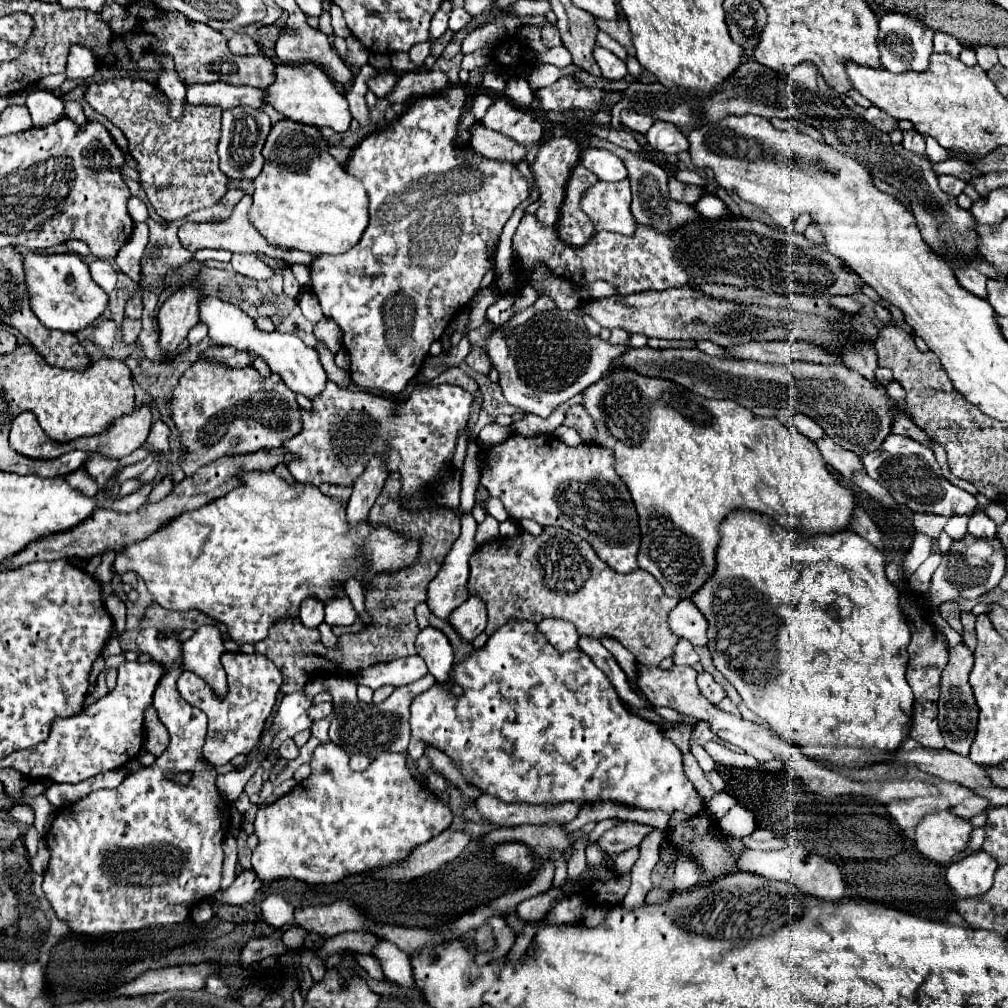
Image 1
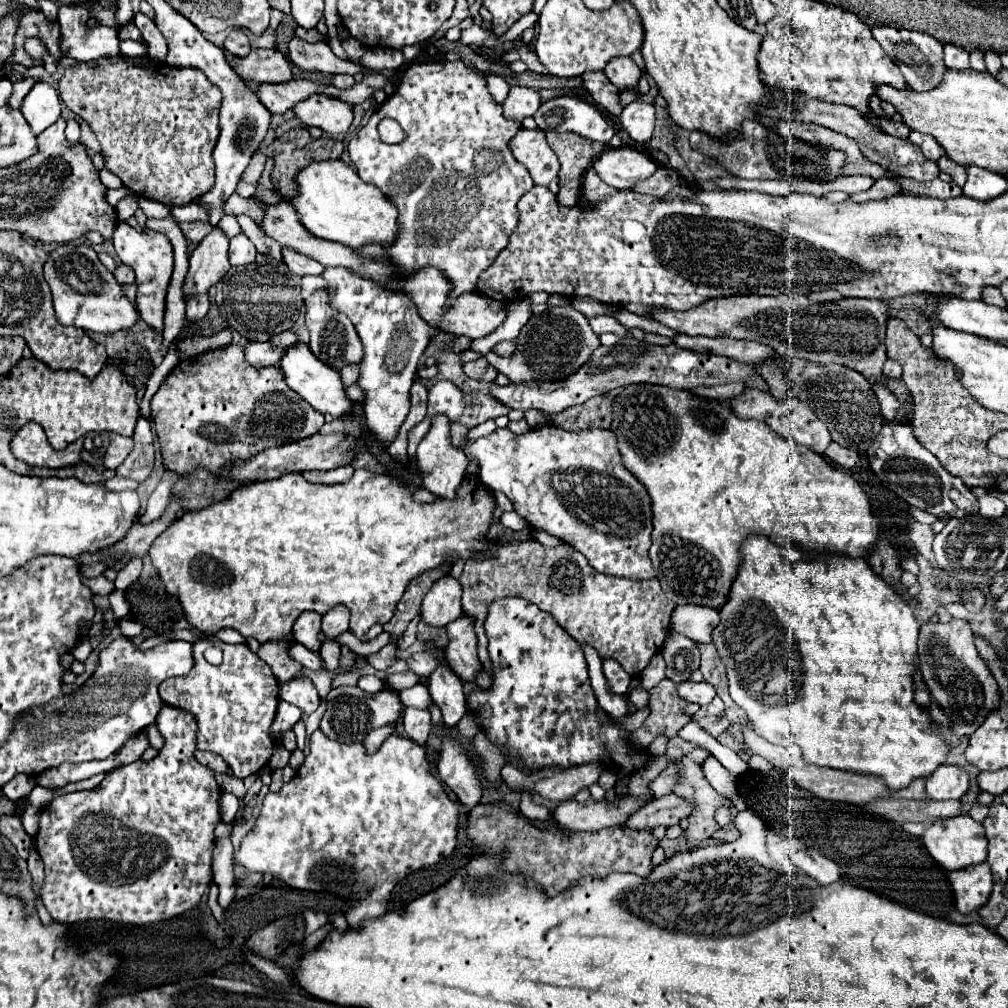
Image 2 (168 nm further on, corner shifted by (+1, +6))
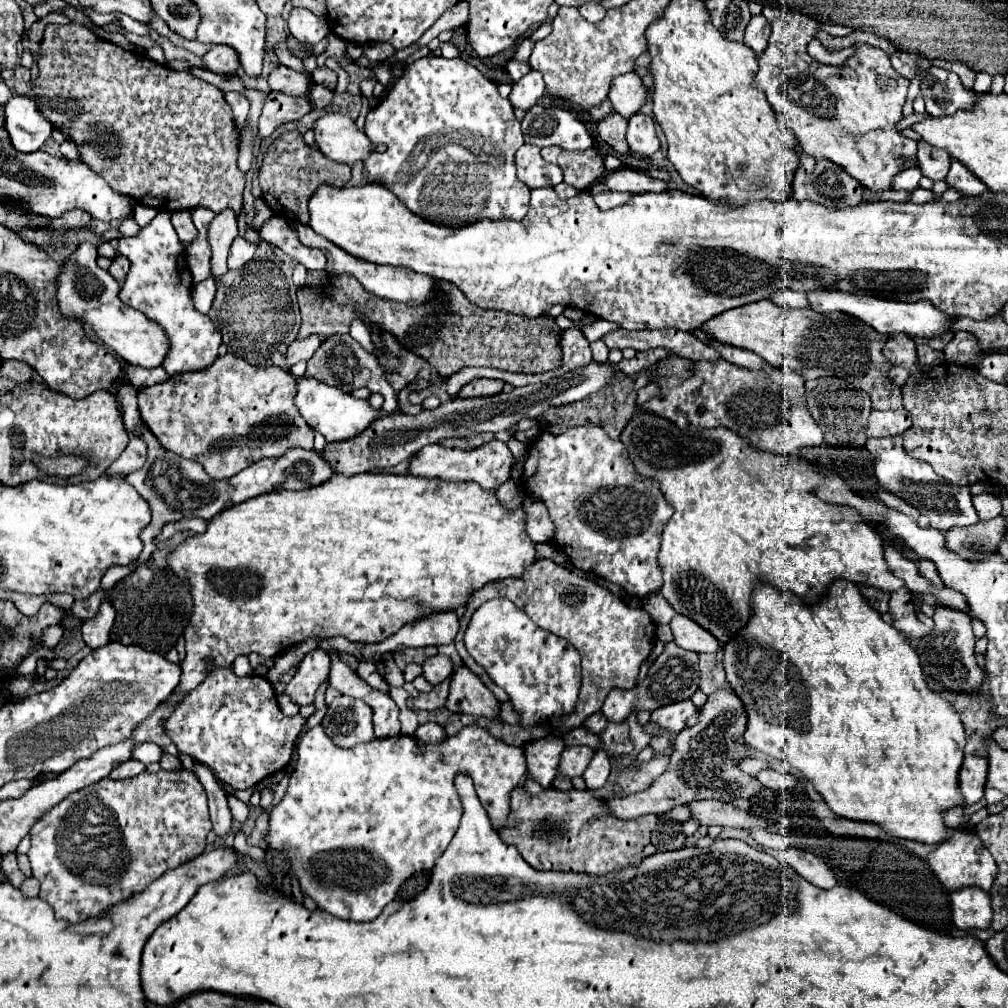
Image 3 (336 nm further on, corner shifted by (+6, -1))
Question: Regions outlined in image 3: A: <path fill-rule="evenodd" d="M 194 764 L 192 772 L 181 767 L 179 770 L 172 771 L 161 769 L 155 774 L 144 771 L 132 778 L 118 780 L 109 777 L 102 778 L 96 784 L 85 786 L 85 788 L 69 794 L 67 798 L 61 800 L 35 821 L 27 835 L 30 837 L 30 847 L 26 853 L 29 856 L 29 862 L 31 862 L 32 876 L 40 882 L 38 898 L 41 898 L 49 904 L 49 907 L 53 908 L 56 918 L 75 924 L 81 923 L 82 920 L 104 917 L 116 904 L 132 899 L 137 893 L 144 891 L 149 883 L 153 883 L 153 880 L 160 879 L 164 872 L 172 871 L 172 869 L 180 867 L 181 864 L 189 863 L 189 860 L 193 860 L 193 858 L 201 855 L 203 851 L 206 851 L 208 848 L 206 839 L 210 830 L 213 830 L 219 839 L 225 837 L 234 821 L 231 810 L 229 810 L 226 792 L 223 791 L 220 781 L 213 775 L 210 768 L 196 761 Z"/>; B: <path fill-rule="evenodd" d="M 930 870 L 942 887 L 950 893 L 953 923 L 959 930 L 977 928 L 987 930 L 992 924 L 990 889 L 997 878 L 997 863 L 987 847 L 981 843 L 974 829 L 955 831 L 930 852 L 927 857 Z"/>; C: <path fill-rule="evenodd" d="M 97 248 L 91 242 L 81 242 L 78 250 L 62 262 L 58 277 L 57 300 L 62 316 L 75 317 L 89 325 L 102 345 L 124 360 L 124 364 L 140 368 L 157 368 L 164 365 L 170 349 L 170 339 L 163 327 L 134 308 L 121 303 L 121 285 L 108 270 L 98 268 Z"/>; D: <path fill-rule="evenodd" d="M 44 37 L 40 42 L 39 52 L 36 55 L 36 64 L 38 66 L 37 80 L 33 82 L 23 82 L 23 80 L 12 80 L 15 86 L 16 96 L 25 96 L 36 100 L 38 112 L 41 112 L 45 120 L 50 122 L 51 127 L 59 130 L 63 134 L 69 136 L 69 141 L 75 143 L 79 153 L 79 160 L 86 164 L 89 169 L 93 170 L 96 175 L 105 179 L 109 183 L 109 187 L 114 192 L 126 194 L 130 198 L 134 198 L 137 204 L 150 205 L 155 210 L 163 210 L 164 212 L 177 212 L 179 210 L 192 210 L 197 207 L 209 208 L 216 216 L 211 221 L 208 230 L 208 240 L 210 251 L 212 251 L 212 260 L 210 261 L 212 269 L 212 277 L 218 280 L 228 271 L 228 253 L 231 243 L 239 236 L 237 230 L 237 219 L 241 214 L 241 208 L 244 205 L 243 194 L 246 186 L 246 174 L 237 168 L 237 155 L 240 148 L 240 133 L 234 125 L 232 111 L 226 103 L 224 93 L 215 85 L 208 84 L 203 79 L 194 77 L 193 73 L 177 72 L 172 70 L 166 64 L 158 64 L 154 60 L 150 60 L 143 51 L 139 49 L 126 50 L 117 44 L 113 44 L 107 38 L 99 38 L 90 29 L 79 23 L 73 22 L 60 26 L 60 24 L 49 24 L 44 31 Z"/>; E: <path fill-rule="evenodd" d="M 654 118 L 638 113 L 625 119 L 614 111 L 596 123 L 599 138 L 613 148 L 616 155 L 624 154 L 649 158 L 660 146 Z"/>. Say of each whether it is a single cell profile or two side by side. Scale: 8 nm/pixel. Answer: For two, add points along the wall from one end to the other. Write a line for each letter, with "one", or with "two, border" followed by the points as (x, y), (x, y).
A: two, border (192, 771), (206, 794), (207, 810), (212, 829)
B: two, border (950, 893), (966, 886), (976, 886), (989, 895)
C: one
D: two, border (216, 213), (226, 207), (231, 207), (238, 215)
E: two, border (628, 119), (625, 128), (625, 138), (630, 152)

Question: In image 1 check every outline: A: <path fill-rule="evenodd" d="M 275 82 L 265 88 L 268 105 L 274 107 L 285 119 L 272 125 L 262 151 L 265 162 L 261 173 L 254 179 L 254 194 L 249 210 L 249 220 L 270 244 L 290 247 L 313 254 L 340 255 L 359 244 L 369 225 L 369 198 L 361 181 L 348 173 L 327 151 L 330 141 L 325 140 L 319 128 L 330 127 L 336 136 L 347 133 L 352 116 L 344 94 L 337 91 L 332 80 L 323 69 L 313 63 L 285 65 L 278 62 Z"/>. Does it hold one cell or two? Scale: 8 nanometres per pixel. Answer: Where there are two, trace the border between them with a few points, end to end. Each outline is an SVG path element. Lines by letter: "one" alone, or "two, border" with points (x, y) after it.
A: two, border (285, 118), (294, 122), (310, 124), (318, 128)

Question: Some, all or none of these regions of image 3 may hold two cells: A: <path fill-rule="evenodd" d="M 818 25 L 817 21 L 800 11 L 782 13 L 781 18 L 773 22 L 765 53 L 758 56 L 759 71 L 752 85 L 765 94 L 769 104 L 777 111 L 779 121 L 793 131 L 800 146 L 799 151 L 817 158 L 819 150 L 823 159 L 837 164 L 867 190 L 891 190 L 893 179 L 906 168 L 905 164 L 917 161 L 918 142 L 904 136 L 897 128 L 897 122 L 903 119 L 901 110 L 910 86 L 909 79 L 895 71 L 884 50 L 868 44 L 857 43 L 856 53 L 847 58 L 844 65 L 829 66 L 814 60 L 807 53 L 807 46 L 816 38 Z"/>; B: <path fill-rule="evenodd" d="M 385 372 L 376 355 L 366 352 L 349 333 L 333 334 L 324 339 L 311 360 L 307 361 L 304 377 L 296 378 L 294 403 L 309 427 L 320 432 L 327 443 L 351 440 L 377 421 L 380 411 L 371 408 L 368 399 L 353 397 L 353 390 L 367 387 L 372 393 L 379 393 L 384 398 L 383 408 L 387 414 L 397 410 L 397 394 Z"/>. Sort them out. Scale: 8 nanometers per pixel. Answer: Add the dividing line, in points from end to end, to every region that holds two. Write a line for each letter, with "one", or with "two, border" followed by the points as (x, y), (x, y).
A: one
B: two, border (303, 377), (312, 377), (351, 393)

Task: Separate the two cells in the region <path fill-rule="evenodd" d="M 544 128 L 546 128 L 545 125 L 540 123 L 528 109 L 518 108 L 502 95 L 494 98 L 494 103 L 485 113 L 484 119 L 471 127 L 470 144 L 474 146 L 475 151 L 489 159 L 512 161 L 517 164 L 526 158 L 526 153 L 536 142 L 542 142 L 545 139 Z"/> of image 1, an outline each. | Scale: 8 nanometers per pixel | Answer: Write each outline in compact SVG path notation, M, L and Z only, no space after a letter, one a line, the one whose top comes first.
M504 95L494 98L494 103L480 124L511 137L516 143L524 143L527 150L531 150L536 142L542 142L546 137L546 130L543 135L545 125L540 123L528 109L518 108Z
M476 122L469 132L471 146L489 159L512 161L517 164L526 158L528 150L524 143L516 143L511 137L487 129L480 122Z

